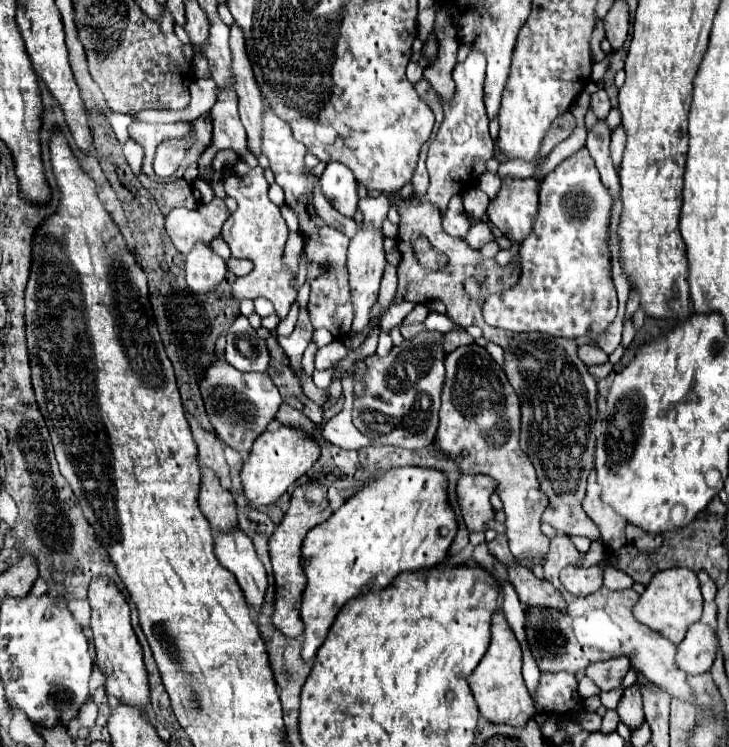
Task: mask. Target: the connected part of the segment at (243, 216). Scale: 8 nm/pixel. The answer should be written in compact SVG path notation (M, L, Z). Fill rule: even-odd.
M237 163L227 173L225 189L227 189L227 195L233 197L239 207L223 225L221 235L227 241L227 245L231 247L233 257L247 257L255 265L255 269L249 275L239 277L235 281L233 297L237 301L267 297L275 305L275 311L279 313L279 317L285 319L289 313L289 307L293 305L293 301L297 297L297 289L293 285L295 275L283 263L283 249L285 249L289 229L279 213L279 207L273 201L269 201L269 197L267 197L269 183L263 177L263 169L261 167L251 169L247 163Z

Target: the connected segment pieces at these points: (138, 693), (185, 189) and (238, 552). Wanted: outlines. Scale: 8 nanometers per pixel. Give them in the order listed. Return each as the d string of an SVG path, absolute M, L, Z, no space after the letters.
M95 579L89 583L89 603L91 603L91 629L95 641L95 659L101 671L107 677L105 691L109 697L117 697L117 701L137 707L147 713L149 705L149 683L147 671L143 665L143 651L137 641L137 635L131 627L131 609L127 605L121 589L107 579Z
M141 173L139 181L155 197L155 203L159 205L163 215L167 215L175 207L193 209L199 205L199 201L193 195L193 185L187 183L185 179L177 179L171 183L155 183L145 173Z
M243 531L219 533L215 535L215 555L237 577L247 603L259 613L267 591L267 573L255 553L253 541Z

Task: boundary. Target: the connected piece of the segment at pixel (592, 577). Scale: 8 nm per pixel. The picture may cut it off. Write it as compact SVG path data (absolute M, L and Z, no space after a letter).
M603 563L589 569L565 567L561 571L561 583L573 595L589 595L603 585Z

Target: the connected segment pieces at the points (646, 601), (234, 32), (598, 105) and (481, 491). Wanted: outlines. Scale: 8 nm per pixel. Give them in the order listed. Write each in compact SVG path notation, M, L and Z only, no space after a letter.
M671 567L653 573L653 579L649 581L643 595L633 607L633 615L637 617L639 623L647 625L649 629L669 639L671 643L679 645L687 633L687 627L701 619L701 607L703 607L703 597L695 571L687 567Z
M237 23L231 25L229 49L233 55L233 75L237 75L237 101L239 101L239 117L247 131L247 143L251 153L261 153L261 111L263 111L263 97L253 79L251 61L245 49L245 37Z
M599 89L597 93L591 95L591 107L593 107L593 111L595 111L595 115L599 119L607 117L607 113L609 113L611 107L609 107L609 97L607 97L607 93L603 89Z
M463 475L457 485L457 495L463 511L463 519L469 531L495 529L505 533L505 527L493 521L493 509L489 503L497 483L487 475Z

